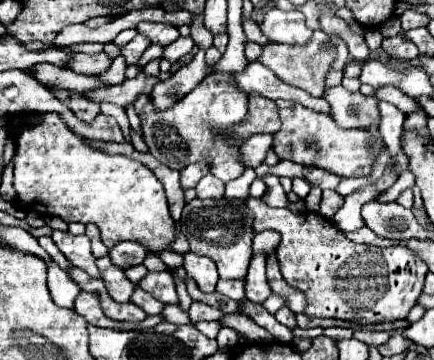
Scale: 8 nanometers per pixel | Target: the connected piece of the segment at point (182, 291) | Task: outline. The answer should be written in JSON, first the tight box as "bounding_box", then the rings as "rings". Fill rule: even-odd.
{"bounding_box":[172,271,192,311],"rings":[[[172,271],[172,275],[174,275],[174,279],[176,279],[176,289],[178,289],[178,297],[180,297],[180,309],[182,309],[182,311],[188,311],[190,305],[192,305],[192,299],[190,299],[190,295],[186,293],[186,285],[178,279],[176,271]]]}

